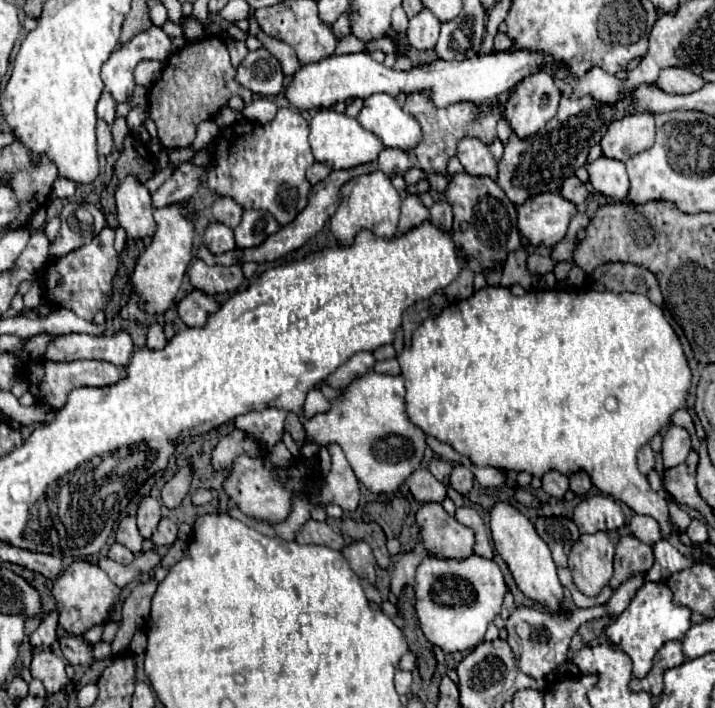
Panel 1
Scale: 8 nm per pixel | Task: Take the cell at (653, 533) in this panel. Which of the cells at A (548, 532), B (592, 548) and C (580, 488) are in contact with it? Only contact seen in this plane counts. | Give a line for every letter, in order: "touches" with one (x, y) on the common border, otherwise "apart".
A: apart
B: apart
C: apart

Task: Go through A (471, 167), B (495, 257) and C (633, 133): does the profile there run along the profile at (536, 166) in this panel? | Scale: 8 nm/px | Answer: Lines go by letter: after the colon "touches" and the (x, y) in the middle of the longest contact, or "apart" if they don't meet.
A: touches (497, 171)
B: touches (505, 193)
C: touches (604, 131)

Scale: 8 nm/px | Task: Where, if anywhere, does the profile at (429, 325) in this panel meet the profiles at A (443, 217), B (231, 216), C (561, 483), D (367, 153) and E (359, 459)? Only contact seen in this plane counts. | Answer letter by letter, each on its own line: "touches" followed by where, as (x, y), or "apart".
A: apart
B: apart
C: touches (556, 470)
D: apart
E: touches (405, 407)

